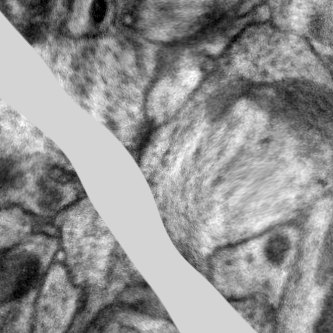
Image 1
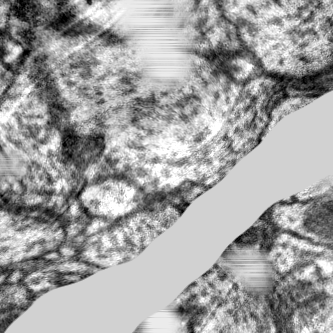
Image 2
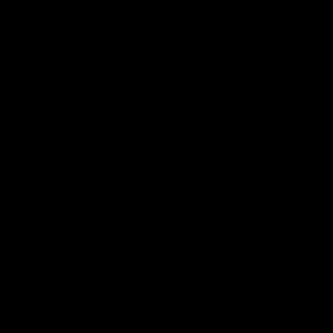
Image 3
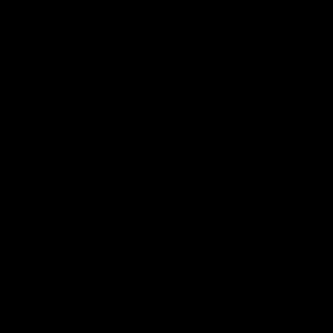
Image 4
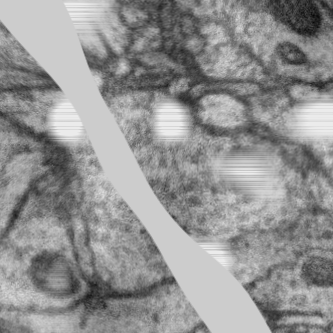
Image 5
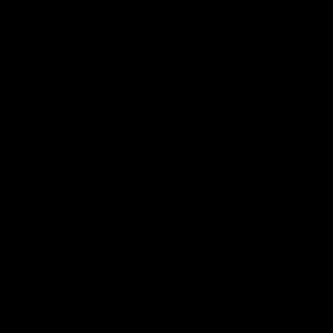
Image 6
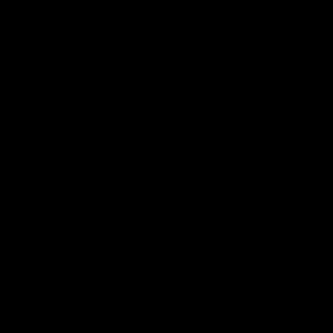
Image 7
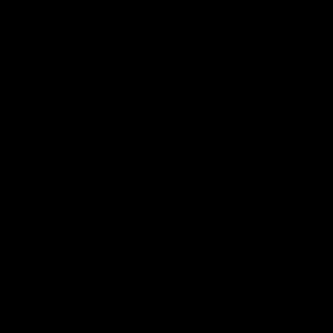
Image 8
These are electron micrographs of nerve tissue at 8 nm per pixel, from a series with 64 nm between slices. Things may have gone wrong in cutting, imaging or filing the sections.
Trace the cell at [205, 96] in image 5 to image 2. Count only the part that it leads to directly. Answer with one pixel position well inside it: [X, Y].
[111, 200]

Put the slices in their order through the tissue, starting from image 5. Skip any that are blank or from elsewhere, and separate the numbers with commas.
5, 2, 1

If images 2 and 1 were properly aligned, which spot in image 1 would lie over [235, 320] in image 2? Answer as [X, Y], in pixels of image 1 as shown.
[6, 116]

